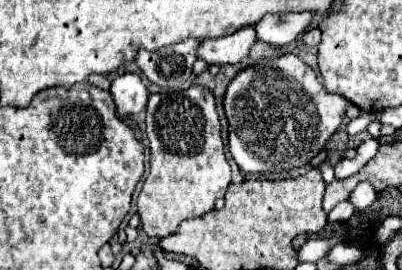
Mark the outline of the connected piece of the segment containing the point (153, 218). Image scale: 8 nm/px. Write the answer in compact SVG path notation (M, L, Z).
M189 86L183 92L151 94L147 102L147 138L151 172L137 206L143 230L151 238L163 238L175 232L181 220L213 210L215 200L223 198L231 182L231 166L223 154L221 126L211 90Z

